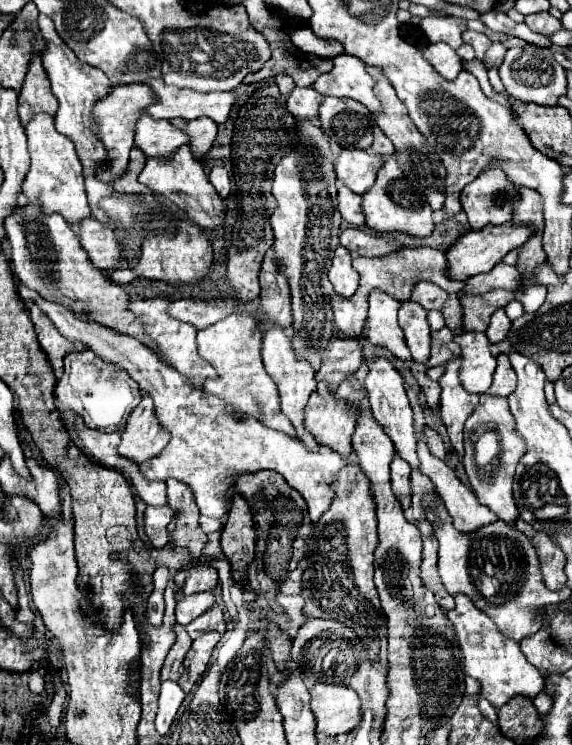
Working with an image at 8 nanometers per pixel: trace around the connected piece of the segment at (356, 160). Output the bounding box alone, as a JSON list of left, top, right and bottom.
[335,150,381,194]

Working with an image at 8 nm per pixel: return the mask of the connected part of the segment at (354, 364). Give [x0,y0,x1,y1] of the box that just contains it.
[315,338,363,392]

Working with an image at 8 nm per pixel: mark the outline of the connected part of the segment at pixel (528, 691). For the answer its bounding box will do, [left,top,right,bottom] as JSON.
[447,594,545,708]

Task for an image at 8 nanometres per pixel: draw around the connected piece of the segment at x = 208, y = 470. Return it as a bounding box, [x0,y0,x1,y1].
[17,282,349,522]

